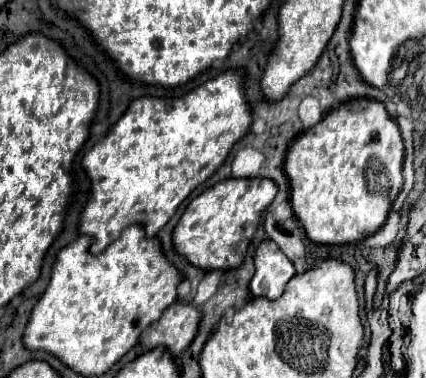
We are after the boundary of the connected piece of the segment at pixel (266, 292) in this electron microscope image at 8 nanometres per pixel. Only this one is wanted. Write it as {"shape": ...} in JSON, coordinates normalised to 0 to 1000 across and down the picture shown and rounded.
{"shape":[[[622,635],[599,667],[599,730],[585,767],[599,788],[646,794],[664,783],[669,751],[692,730],[692,709],[678,683],[641,646]]]}

